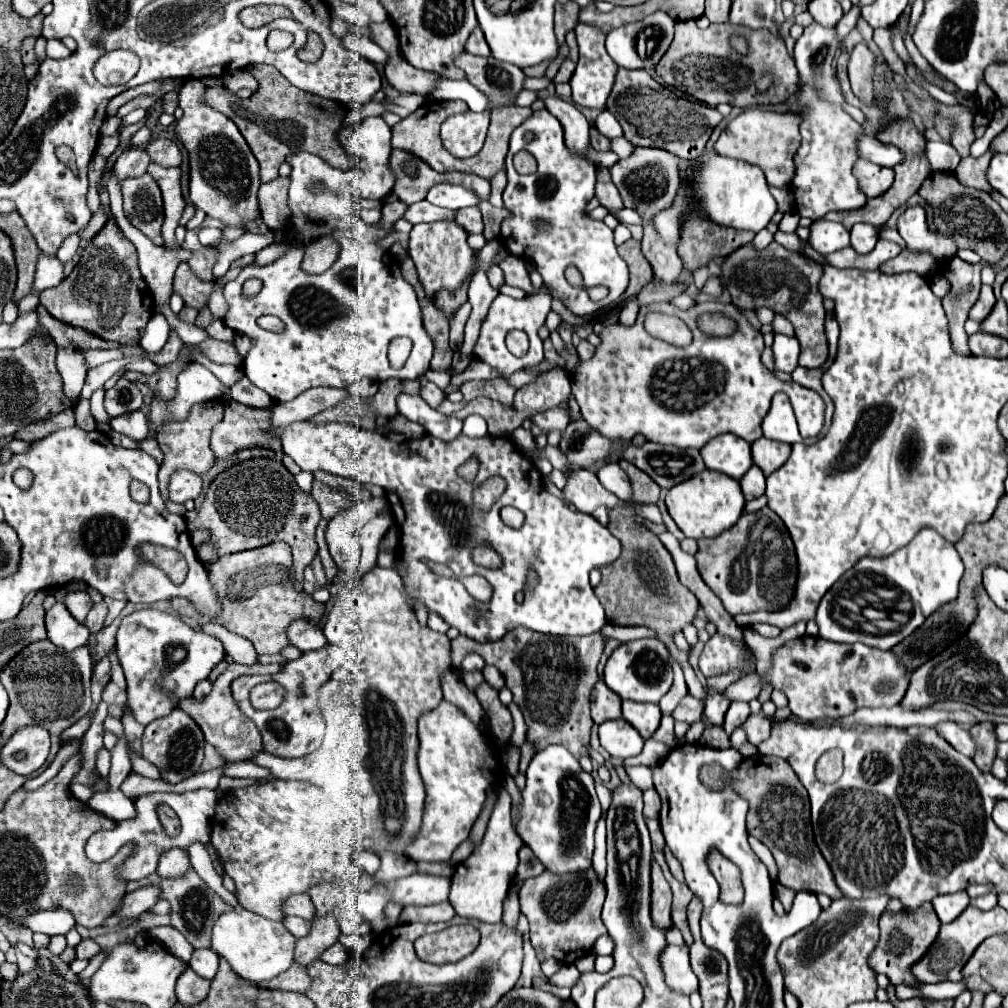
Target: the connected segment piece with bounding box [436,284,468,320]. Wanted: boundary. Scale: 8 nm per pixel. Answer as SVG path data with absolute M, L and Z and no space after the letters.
M468 284L466 286L462 286L460 290L456 290L456 292L448 292L448 290L442 290L440 294L438 294L438 308L446 314L446 318L450 320L452 316L454 316L454 312L466 302L466 288L468 288Z

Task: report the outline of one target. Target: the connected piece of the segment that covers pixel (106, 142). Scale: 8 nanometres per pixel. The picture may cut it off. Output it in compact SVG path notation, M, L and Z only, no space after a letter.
M114 134L114 136L106 136L106 138L100 138L96 152L102 154L104 158L110 158L110 154L112 154L116 148L118 148L118 134Z

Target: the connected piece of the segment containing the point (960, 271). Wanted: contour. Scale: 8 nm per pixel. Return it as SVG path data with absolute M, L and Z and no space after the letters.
M954 256L942 272L946 280L952 284L950 292L942 298L942 306L948 316L952 344L956 344L954 350L964 350L964 322L968 320L968 312L976 304L980 294L980 268L982 264L968 264Z

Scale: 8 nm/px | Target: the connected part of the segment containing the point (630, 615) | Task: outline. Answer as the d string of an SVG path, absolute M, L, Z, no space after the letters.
M620 460L620 466L630 478L632 498L628 502L624 502L624 506L614 506L610 510L610 526L608 528L622 542L622 554L612 566L606 566L606 568L600 570L602 582L596 586L596 596L604 606L608 622L614 622L618 626L648 626L648 628L654 628L662 636L662 640L666 640L668 648L672 648L672 652L682 662L688 692L694 698L700 698L702 702L706 702L704 686L698 682L696 674L692 672L690 664L686 662L686 656L672 642L674 632L682 630L684 624L694 620L696 610L698 610L698 600L678 580L674 560L672 560L670 552L666 552L664 544L658 540L658 534L654 534L652 530L648 530L646 526L636 522L636 516L640 516L636 512L636 506L656 504L658 498L660 498L660 488L658 488L658 484L654 484L650 480L650 476L646 476L634 464L630 464L626 460Z

